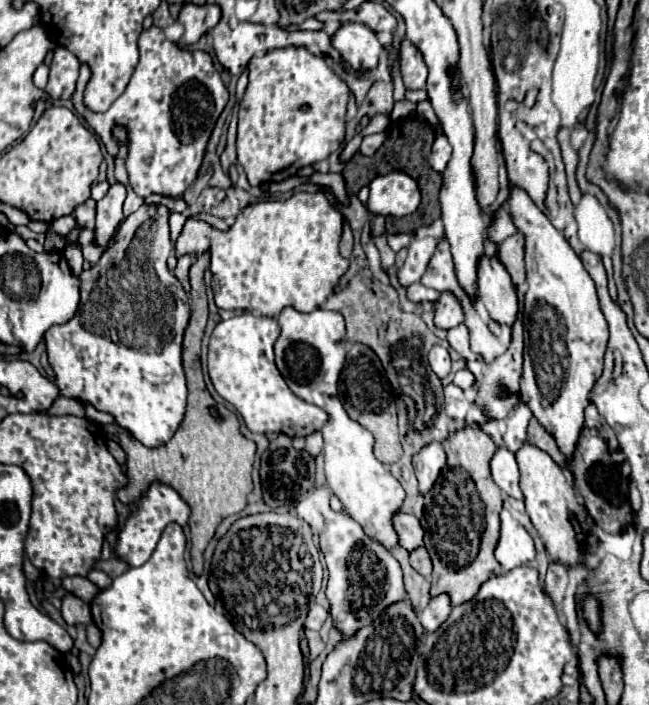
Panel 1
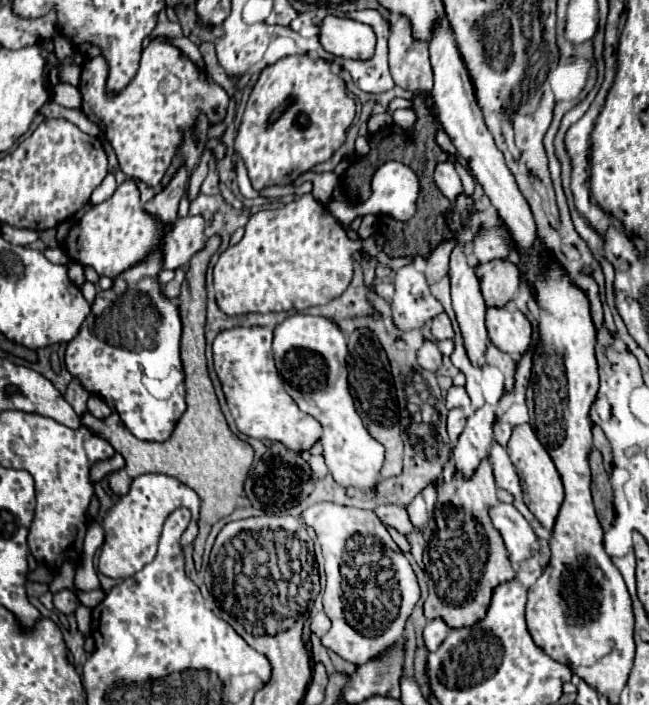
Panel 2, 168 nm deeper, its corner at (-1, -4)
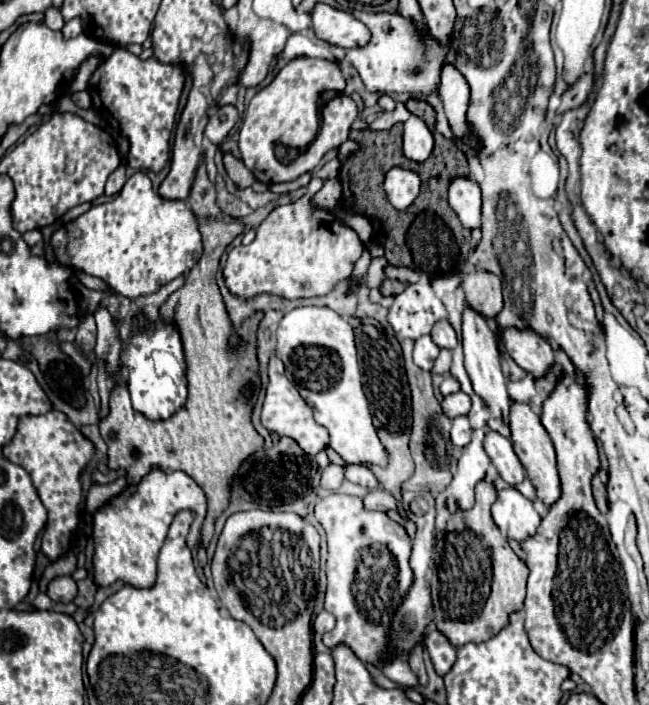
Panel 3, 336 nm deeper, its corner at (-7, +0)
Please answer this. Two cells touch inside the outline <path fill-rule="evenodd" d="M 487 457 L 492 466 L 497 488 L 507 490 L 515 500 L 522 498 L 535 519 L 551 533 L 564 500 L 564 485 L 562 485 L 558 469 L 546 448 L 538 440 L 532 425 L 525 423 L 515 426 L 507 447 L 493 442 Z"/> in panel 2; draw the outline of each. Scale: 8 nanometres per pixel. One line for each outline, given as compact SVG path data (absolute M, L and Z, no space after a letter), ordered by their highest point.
M530 423L513 428L512 436L507 444L507 451L520 479L524 504L534 514L541 526L551 533L565 496L564 485L562 485L558 469L548 455L546 448L538 440L536 431L533 430Z
M493 442L487 457L492 466L497 488L507 490L514 496L515 500L521 499L523 494L520 479L514 463L510 460L507 447L501 446L498 442Z

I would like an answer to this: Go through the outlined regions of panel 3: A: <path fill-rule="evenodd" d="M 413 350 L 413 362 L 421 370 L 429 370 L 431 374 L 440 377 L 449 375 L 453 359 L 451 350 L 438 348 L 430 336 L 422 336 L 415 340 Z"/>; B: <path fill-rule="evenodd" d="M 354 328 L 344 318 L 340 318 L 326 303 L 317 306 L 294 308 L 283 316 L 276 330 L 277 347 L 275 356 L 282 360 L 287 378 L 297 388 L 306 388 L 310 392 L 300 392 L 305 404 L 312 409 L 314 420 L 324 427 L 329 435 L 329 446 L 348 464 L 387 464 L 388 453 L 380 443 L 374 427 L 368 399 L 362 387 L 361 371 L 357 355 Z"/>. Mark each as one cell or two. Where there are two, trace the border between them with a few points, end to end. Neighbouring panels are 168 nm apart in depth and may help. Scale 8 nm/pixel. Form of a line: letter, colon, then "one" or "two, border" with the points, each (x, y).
A: two, border (440, 348), (434, 359), (430, 370)
B: one

